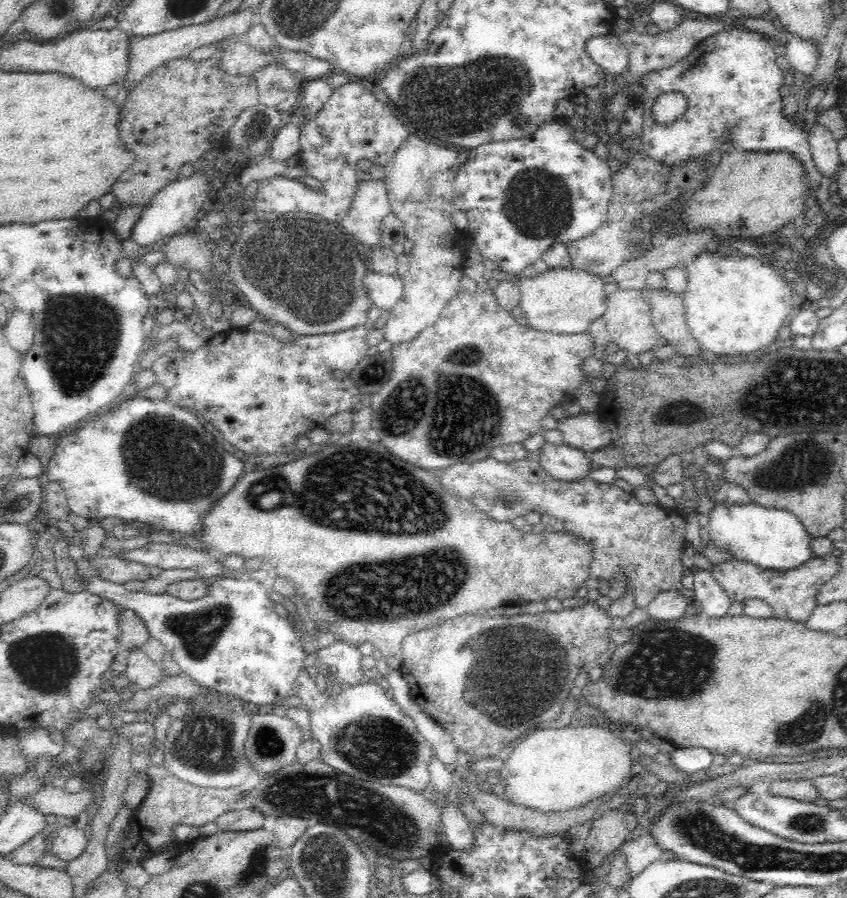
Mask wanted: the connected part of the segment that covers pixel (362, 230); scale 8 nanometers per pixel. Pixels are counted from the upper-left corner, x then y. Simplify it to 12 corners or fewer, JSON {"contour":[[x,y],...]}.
{"contour":[[382,180],[360,181],[341,222],[362,244],[380,245],[388,213]]}

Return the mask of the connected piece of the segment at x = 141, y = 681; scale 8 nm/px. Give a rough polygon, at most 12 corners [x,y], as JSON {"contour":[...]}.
{"contour":[[142,647],[128,653],[123,675],[142,689],[158,685],[165,672]]}

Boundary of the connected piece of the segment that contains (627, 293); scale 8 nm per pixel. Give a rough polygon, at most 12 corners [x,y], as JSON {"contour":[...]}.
{"contour":[[618,288],[602,317],[608,340],[638,355],[663,343],[642,291]]}

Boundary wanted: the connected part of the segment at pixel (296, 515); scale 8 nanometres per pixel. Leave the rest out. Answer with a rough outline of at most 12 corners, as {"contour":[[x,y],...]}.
{"contour":[[356,436],[248,470],[193,537],[375,645],[588,580]]}

